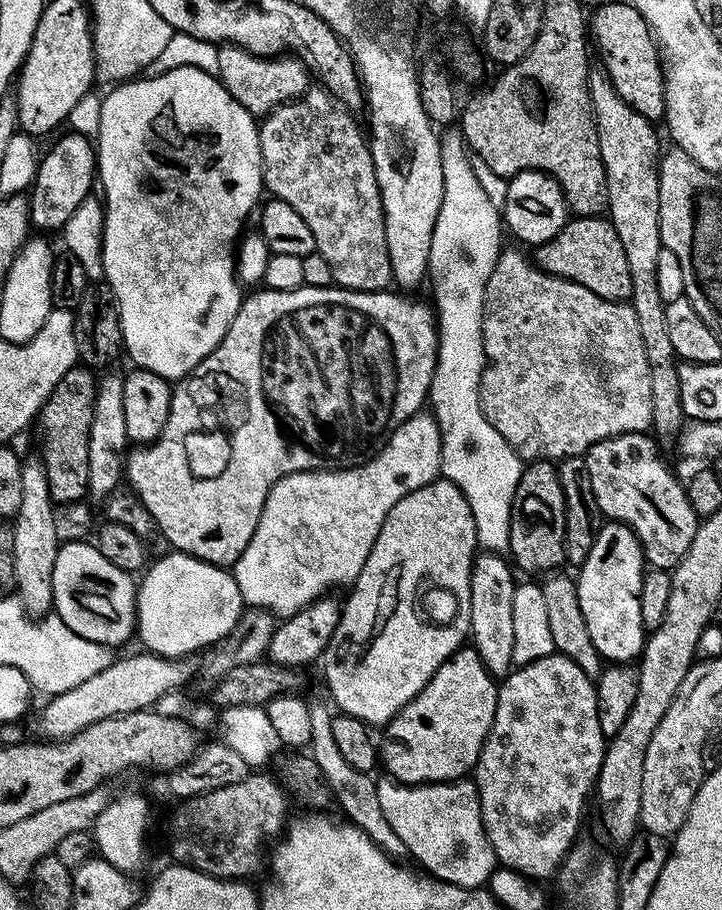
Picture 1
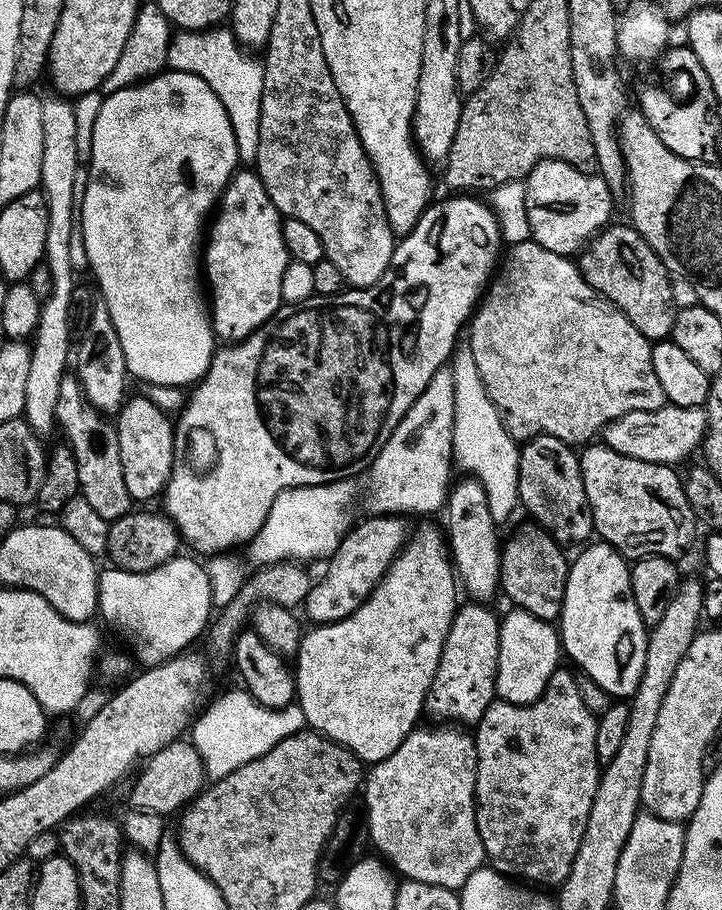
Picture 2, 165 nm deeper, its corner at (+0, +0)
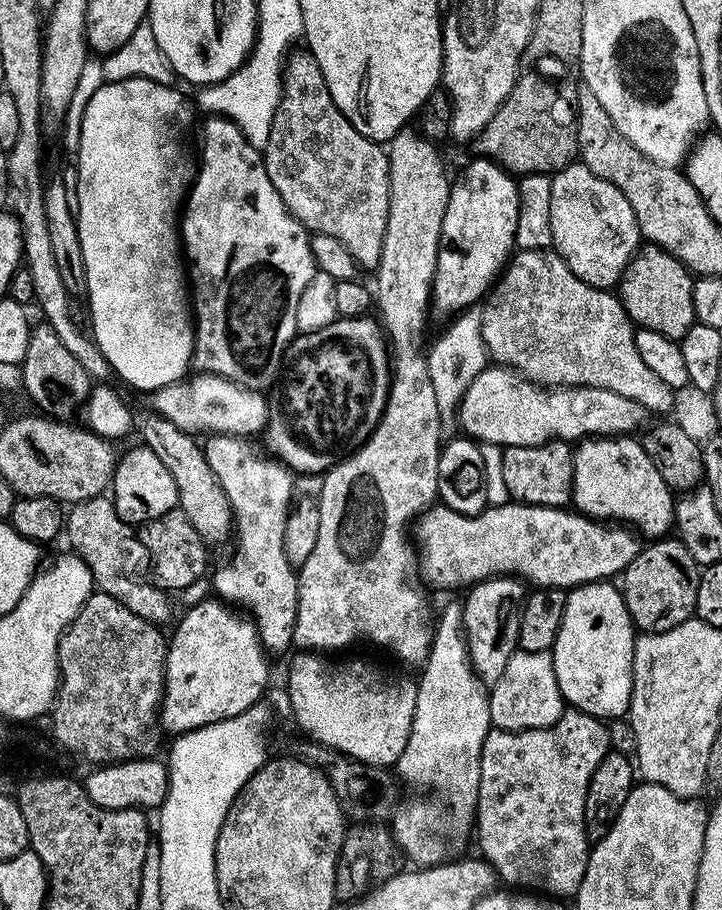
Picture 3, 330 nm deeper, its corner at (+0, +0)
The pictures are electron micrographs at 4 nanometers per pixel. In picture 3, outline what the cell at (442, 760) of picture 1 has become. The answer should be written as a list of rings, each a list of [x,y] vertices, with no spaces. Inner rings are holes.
[[[494,576],[490,580],[482,580],[478,584],[471,585],[466,592],[468,597],[462,600],[464,645],[468,648],[468,661],[472,664],[472,671],[475,672],[477,679],[485,686],[494,685],[498,682],[498,678],[502,678],[502,670],[506,670],[506,662],[513,652],[517,651],[520,639],[520,610],[526,595],[523,586],[525,587],[519,579],[511,576]]]

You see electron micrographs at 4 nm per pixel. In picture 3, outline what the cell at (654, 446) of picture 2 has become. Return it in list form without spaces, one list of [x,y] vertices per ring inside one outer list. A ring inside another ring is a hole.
[[[485,366],[464,391],[458,409],[458,421],[460,420],[461,426],[465,428],[463,431],[469,437],[497,446],[534,446],[545,444],[548,440],[579,442],[589,438],[627,436],[636,434],[640,427],[645,427],[644,416],[646,417],[646,409],[622,394],[614,394],[610,390],[589,384],[584,388],[547,389],[525,380],[511,368],[503,366]]]

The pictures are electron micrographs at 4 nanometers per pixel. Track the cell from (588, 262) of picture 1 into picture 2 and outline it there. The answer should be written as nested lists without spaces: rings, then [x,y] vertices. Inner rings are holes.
[[[609,223],[608,227],[600,229],[579,253],[578,267],[582,278],[586,278],[588,285],[598,295],[605,296],[619,312],[626,314],[626,318],[630,318],[632,325],[650,342],[669,339],[678,311],[672,293],[673,277],[670,275],[670,270],[664,265],[662,258],[658,258],[656,251],[649,246],[646,238],[642,238],[642,234],[638,234],[635,228],[627,223],[624,223],[625,225],[616,223]]]

